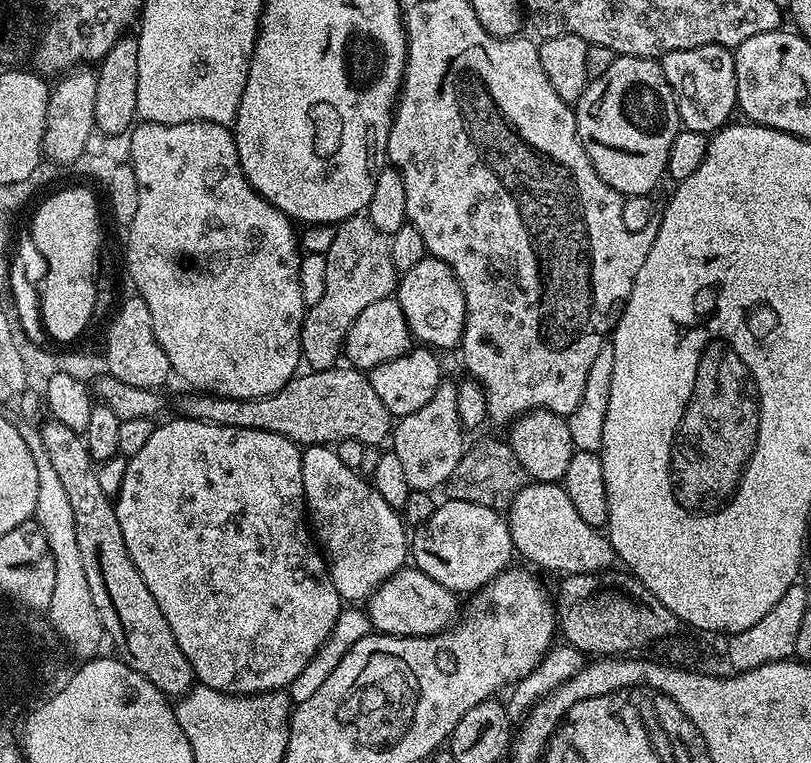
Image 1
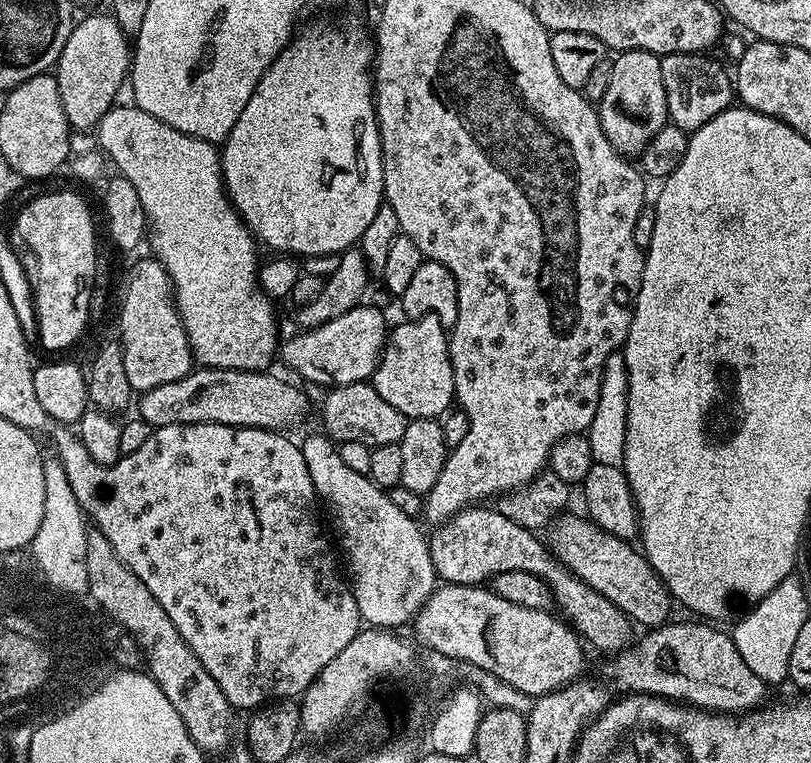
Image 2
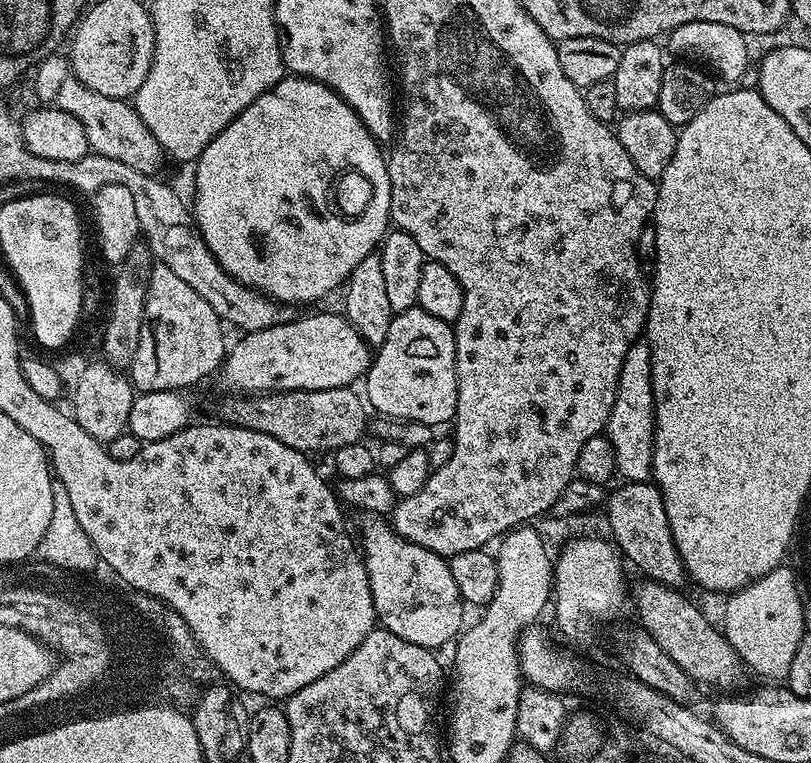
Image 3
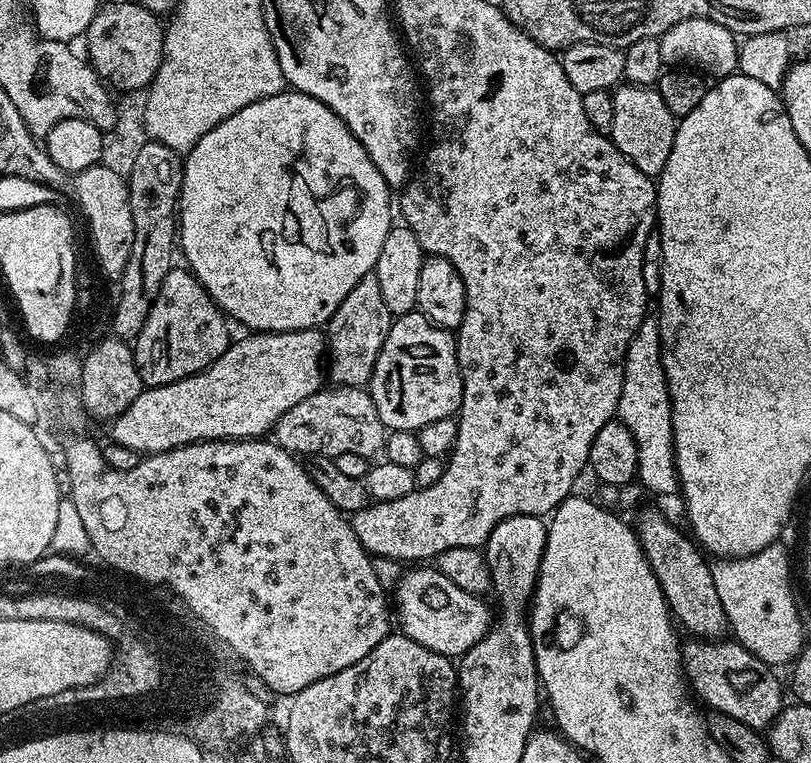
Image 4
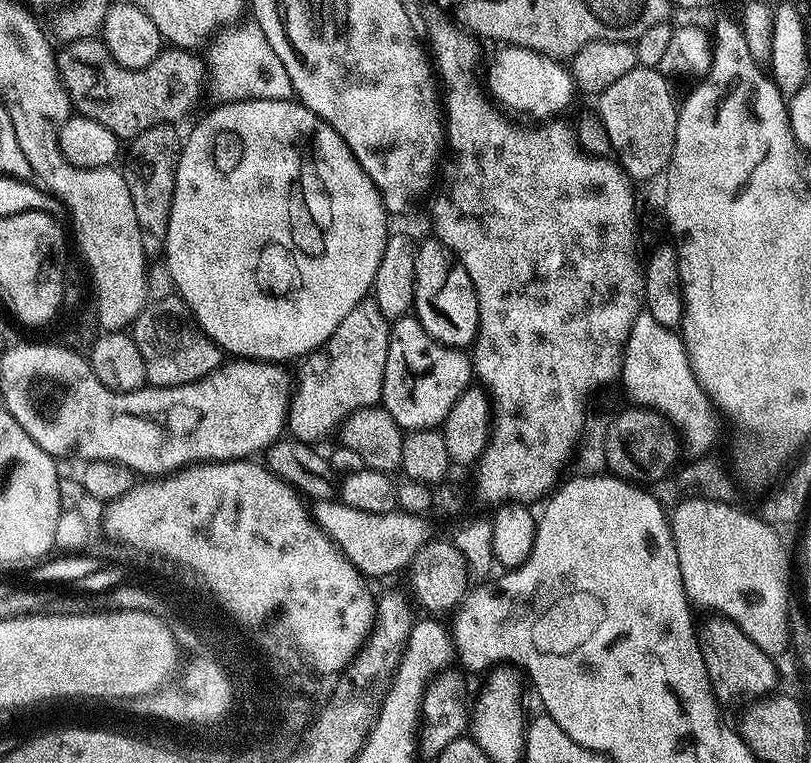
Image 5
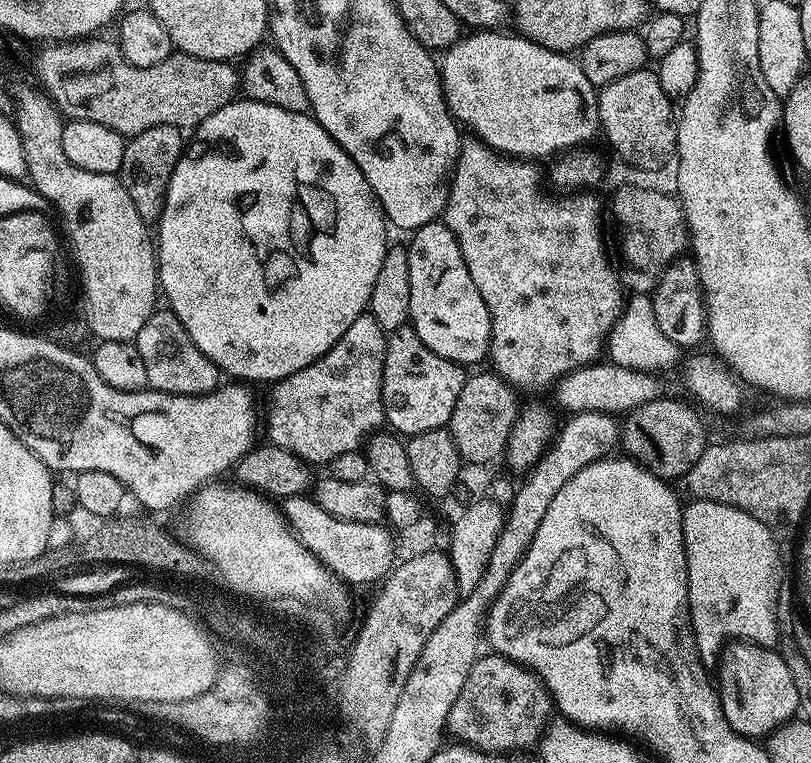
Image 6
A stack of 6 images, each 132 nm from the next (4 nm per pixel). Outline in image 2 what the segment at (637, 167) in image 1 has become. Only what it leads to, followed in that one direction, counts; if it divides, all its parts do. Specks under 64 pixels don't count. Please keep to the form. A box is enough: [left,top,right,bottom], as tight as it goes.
[598,50,669,158]

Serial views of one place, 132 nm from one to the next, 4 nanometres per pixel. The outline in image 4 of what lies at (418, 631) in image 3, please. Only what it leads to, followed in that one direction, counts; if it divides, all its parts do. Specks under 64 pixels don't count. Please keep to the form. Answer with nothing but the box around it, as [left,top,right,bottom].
[394,568,493,658]

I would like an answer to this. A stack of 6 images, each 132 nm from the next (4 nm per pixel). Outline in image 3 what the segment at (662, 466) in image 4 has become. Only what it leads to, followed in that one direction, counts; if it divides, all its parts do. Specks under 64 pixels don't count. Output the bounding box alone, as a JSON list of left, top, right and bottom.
[606,339,656,484]

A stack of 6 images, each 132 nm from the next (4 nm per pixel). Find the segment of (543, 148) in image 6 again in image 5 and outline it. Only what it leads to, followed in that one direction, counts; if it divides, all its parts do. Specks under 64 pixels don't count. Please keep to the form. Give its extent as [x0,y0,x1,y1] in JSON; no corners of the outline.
[486,46,574,118]

